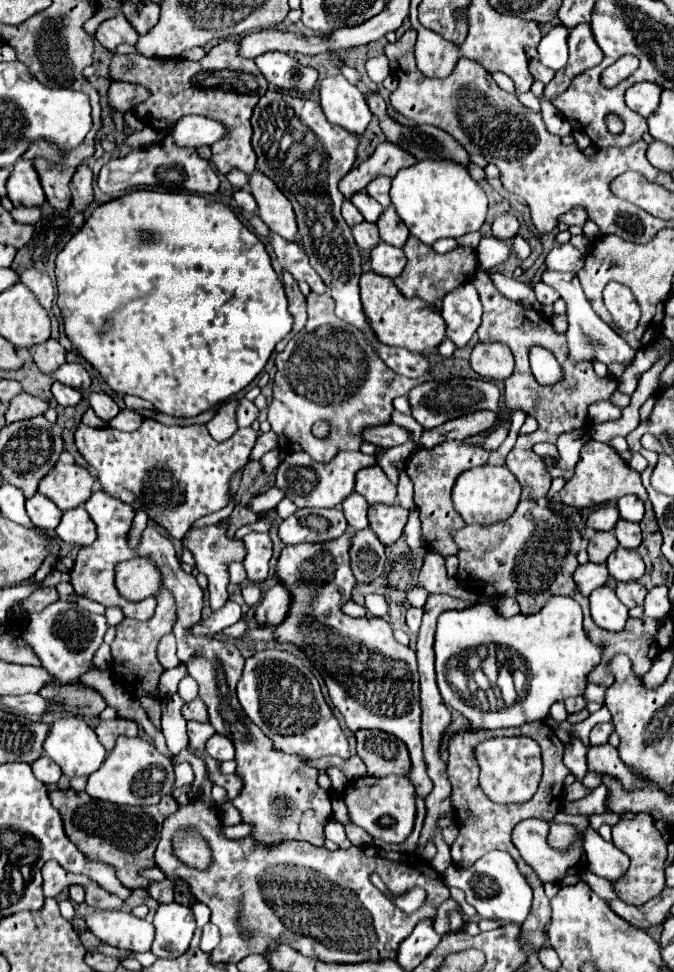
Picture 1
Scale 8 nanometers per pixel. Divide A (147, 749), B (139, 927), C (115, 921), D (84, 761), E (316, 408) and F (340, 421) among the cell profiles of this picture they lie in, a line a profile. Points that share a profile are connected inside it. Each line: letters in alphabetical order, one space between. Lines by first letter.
A
B C
D
E F

